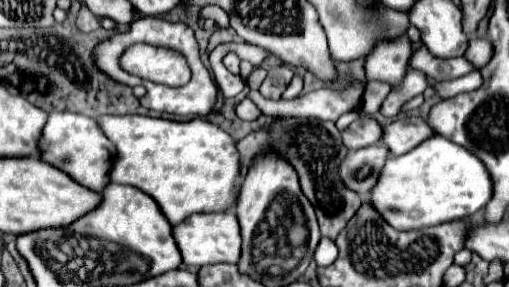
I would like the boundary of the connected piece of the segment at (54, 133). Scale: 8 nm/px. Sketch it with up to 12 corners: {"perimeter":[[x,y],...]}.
{"perimeter":[[51,112],[43,162],[99,192],[115,146],[93,118]]}

